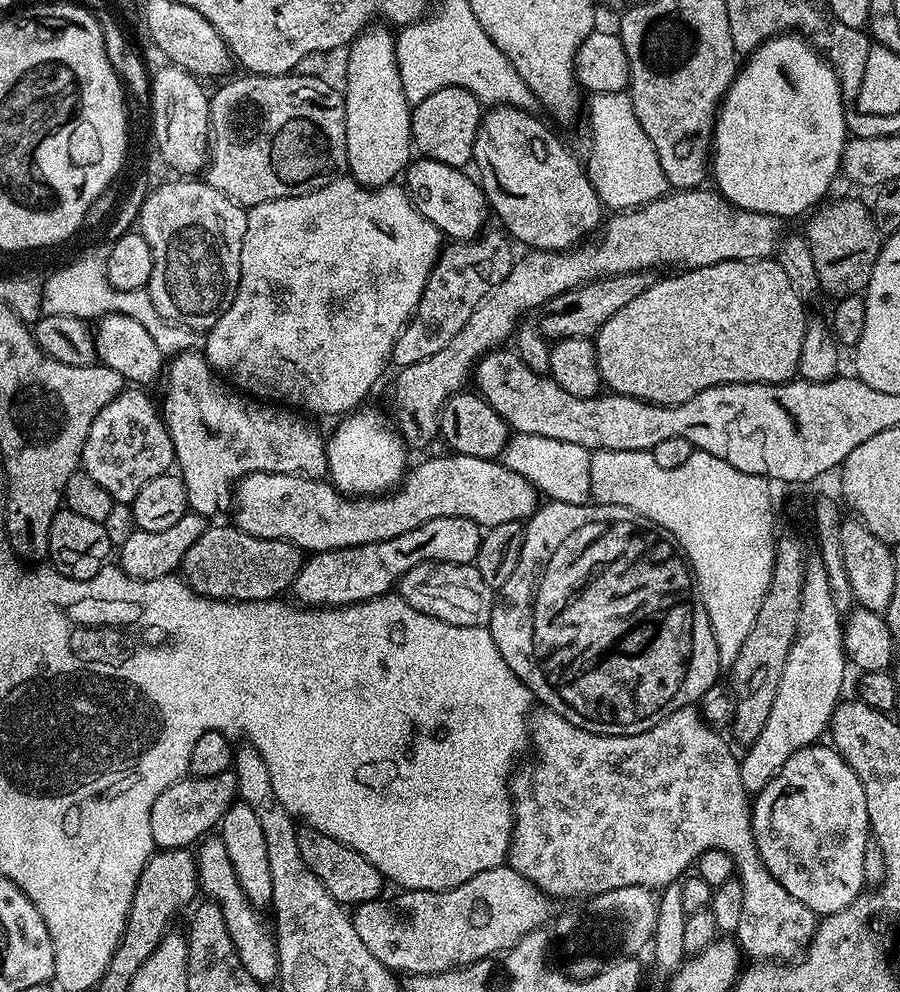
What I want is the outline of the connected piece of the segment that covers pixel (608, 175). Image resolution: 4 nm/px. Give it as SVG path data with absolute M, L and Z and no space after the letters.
M627 91L598 92L587 101L588 128L592 131L592 145L588 148L586 171L594 190L598 194L601 205L608 210L631 210L642 208L645 204L662 198L670 188L666 174L662 174L662 162L658 162L658 150L654 150L654 142L642 130L642 122L638 122L638 114L634 114L632 97Z

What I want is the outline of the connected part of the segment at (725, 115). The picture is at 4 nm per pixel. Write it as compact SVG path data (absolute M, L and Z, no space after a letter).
M777 34L769 36L764 43L759 44L753 52L747 53L748 60L739 65L736 76L732 79L732 85L728 87L727 94L720 104L720 111L716 114L716 128L712 131L712 154L710 157L710 176L716 184L715 191L724 196L734 206L738 206L747 212L757 212L767 216L800 216L811 213L829 195L828 187L835 182L836 176L841 175L842 154L844 145L850 139L848 123L844 117L844 99L840 89L840 80L836 76L836 71L832 65L812 47L811 43L800 34Z

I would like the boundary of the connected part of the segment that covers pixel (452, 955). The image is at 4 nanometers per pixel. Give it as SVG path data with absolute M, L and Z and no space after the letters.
M502 863L496 868L482 870L482 874L474 874L462 886L448 888L445 892L431 892L430 890L404 890L393 900L381 898L371 900L365 904L355 905L351 913L354 930L358 930L358 938L362 938L366 950L382 962L393 973L434 974L455 968L465 968L479 960L495 957L495 952L507 953L509 948L517 944L526 934L535 928L544 928L553 919L553 901L538 886L534 886L518 870Z

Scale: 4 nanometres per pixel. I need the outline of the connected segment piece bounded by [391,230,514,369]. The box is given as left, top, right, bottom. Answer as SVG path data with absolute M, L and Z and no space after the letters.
M485 231L475 240L452 242L441 251L440 259L432 268L430 278L422 290L422 298L418 302L412 319L392 347L391 363L397 369L414 366L414 362L422 362L422 358L430 358L430 354L438 354L442 346L453 340L454 334L466 326L470 314L478 310L478 306L490 293L510 274L514 263L512 256L514 244L503 231Z

